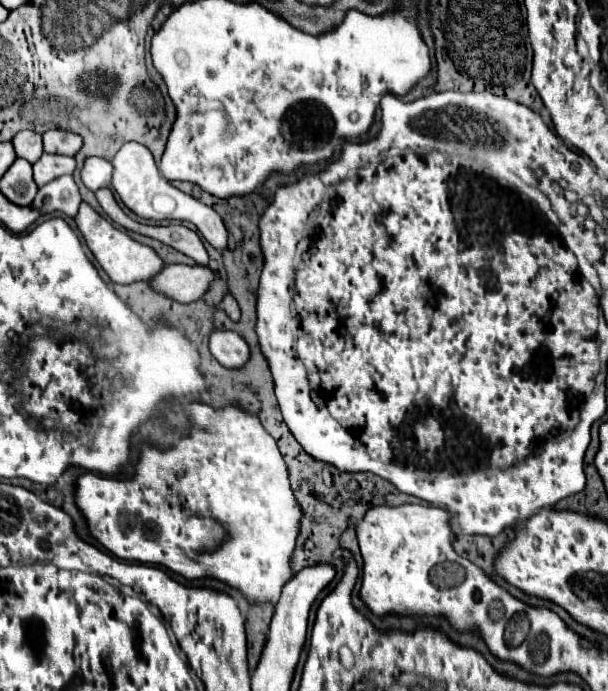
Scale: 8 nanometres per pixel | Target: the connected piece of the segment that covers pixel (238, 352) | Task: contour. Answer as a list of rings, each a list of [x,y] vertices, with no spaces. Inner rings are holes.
[[[213,329],[209,335],[209,351],[211,355],[229,369],[239,369],[249,359],[249,347],[235,331]]]

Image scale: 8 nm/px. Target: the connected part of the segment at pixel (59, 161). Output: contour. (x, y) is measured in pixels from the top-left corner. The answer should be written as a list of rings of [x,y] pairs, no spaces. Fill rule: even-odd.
[[[43,153],[41,159],[33,165],[33,179],[35,179],[37,187],[43,187],[45,183],[49,183],[61,175],[71,175],[73,171],[75,171],[73,157]]]

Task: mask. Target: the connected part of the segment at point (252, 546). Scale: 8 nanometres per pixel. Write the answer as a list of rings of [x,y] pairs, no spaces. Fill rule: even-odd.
[[[199,402],[189,404],[190,435],[167,450],[157,449],[150,443],[142,444],[139,462],[131,477],[113,479],[95,473],[79,475],[75,481],[75,505],[87,521],[89,535],[119,559],[163,565],[189,581],[207,577],[217,579],[241,591],[251,603],[277,603],[281,587],[293,577],[291,557],[301,527],[301,505],[291,491],[289,469],[275,439],[263,429],[261,421],[255,421],[259,419],[255,413],[245,411],[237,403],[213,409]],[[199,513],[201,517],[219,521],[229,531],[227,543],[207,553],[193,553],[181,547],[183,521]]]

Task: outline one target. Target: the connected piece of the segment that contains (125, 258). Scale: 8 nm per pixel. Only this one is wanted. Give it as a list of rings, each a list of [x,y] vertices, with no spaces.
[[[81,203],[79,207],[79,213],[75,215],[75,223],[77,223],[77,229],[81,231],[87,247],[91,249],[93,257],[97,259],[97,263],[101,265],[101,269],[107,273],[107,277],[113,281],[113,283],[121,283],[121,285],[129,285],[129,283],[135,283],[135,281],[145,281],[149,279],[151,275],[159,273],[165,265],[163,261],[159,259],[159,255],[147,247],[147,245],[141,245],[137,241],[133,241],[127,233],[115,229],[107,219],[103,219],[91,205],[87,203]]]

